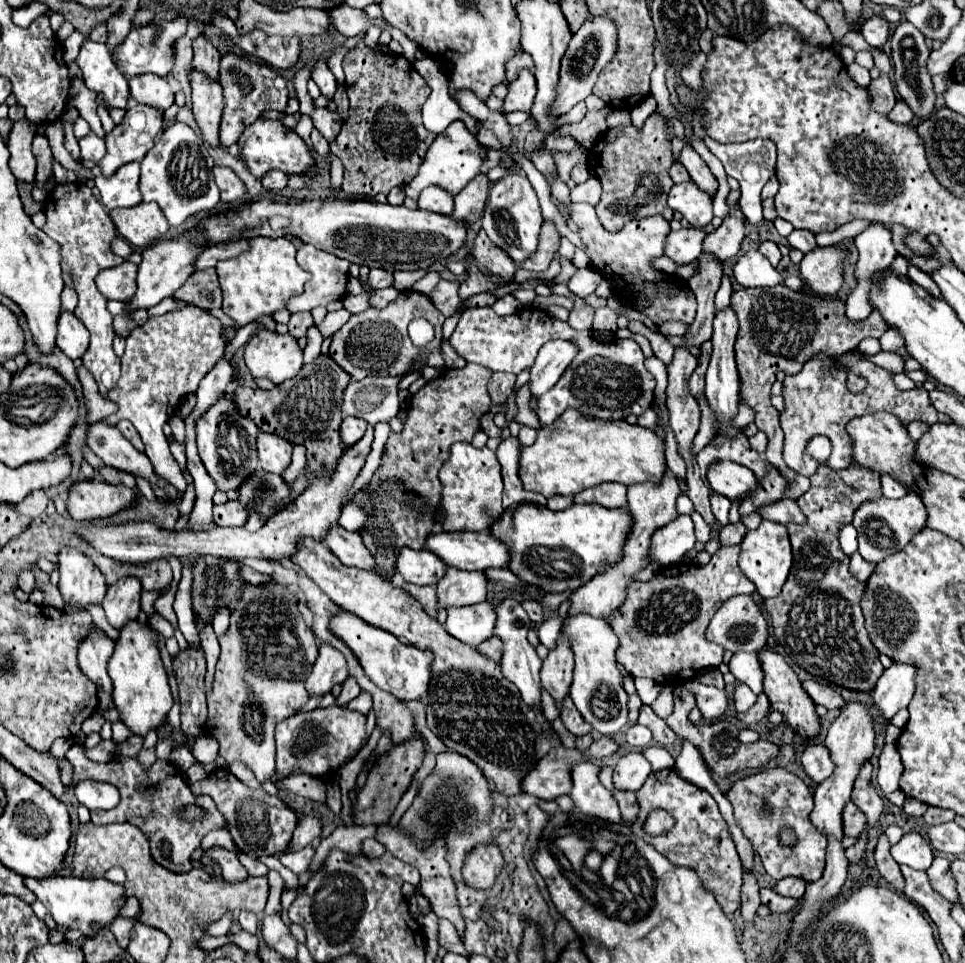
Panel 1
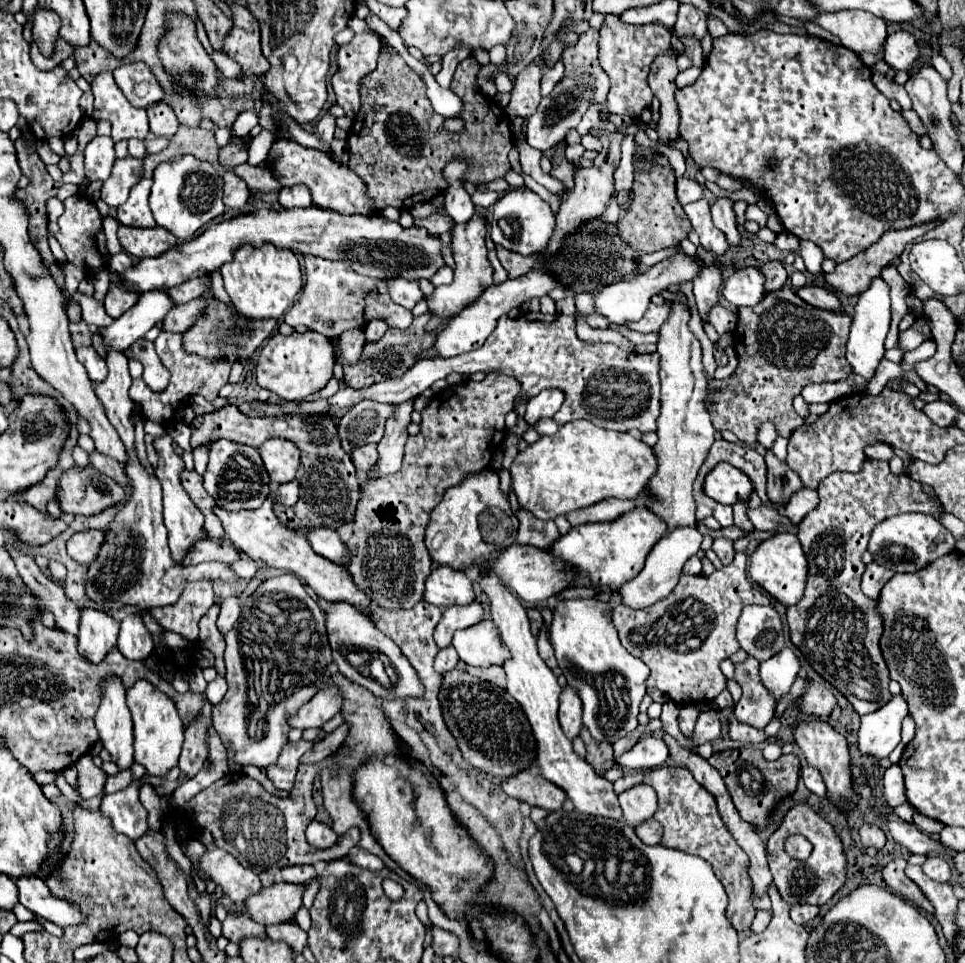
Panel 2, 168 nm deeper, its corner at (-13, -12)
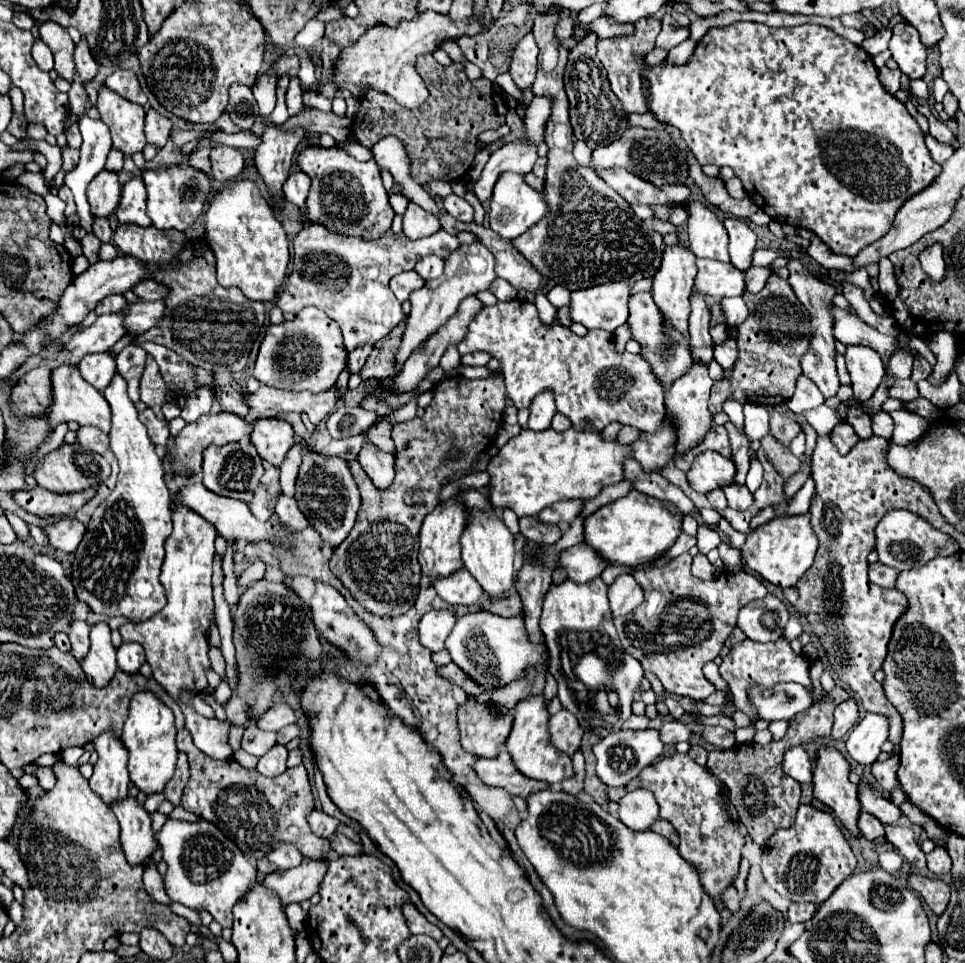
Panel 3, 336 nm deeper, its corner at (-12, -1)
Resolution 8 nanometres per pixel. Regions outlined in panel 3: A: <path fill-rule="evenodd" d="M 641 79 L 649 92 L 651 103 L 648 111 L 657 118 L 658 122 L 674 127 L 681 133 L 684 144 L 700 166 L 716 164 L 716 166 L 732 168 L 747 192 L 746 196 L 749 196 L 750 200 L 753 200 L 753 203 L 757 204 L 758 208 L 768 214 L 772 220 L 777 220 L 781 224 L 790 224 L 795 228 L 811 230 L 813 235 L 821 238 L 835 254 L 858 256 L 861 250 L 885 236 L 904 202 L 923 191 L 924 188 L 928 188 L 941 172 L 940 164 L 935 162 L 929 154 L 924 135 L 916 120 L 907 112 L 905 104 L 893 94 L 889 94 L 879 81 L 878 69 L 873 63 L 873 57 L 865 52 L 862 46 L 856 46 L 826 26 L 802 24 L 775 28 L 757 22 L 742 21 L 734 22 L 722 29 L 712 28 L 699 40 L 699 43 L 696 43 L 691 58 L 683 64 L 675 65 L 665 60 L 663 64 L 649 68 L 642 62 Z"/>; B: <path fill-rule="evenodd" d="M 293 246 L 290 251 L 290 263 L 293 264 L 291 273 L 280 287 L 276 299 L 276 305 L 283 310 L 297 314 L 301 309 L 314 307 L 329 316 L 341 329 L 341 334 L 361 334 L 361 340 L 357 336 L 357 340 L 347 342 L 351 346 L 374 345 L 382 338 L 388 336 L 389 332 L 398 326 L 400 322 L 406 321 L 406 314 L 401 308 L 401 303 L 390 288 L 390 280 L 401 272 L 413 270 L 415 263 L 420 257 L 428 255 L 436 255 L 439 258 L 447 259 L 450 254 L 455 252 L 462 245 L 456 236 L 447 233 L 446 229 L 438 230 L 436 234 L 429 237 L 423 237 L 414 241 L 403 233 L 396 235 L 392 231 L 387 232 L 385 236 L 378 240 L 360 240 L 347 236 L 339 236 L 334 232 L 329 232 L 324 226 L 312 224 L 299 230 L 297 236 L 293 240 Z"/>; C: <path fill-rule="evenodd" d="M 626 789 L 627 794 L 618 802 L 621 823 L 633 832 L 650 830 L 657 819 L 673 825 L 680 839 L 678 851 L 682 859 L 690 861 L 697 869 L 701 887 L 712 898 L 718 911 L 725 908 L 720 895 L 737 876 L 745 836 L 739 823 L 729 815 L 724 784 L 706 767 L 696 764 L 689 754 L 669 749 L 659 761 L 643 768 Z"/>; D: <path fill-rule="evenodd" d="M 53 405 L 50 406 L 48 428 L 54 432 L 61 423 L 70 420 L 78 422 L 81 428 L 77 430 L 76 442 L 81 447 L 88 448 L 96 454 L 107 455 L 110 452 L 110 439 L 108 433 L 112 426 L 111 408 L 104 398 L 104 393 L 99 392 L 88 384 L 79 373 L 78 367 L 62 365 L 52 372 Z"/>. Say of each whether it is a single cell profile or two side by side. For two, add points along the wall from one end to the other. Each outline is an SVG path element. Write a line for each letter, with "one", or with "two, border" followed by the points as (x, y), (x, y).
A: one
B: one
C: two, border (628, 791), (639, 787), (646, 788), (653, 795), (659, 808), (660, 818)
D: two, border (80, 426), (92, 425), (99, 427), (107, 433)

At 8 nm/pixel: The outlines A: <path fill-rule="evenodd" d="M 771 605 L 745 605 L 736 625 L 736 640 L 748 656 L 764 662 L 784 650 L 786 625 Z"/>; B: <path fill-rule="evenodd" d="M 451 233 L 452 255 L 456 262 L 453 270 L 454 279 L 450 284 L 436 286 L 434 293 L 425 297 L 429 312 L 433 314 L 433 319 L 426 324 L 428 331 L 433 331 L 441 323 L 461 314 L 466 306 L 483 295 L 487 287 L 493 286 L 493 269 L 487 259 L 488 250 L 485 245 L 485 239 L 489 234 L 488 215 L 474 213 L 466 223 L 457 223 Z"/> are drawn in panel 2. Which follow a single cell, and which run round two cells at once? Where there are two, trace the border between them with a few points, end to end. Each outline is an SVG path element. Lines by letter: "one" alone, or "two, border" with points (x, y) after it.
A: one
B: one

